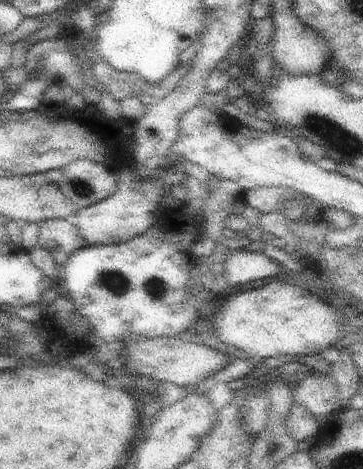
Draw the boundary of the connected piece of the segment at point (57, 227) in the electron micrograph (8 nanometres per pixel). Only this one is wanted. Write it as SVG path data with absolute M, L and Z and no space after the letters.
M47 219L38 226L38 246L54 258L58 270L86 241L78 235L72 219Z

